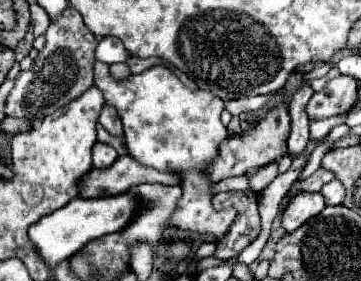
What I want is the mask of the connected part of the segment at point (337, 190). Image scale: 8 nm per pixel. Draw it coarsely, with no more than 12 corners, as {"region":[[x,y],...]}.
{"region":[[337,179],[323,185],[327,205],[341,205],[345,189]]}

